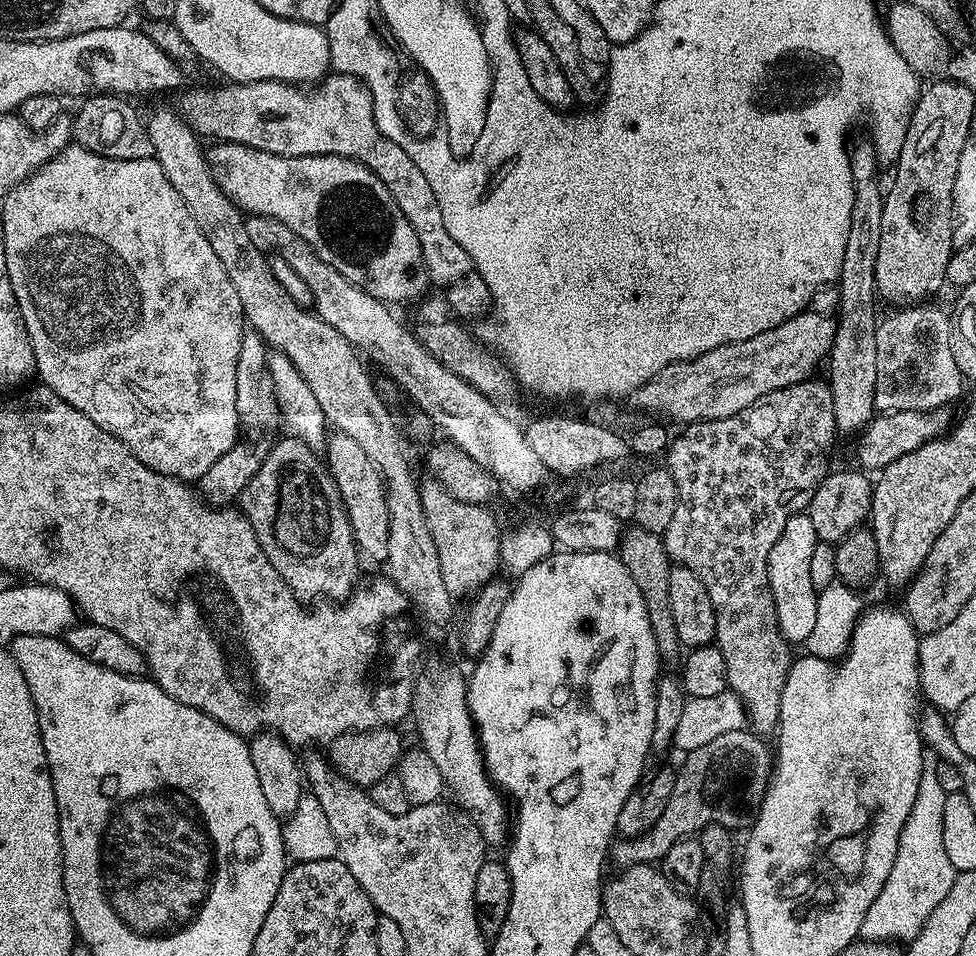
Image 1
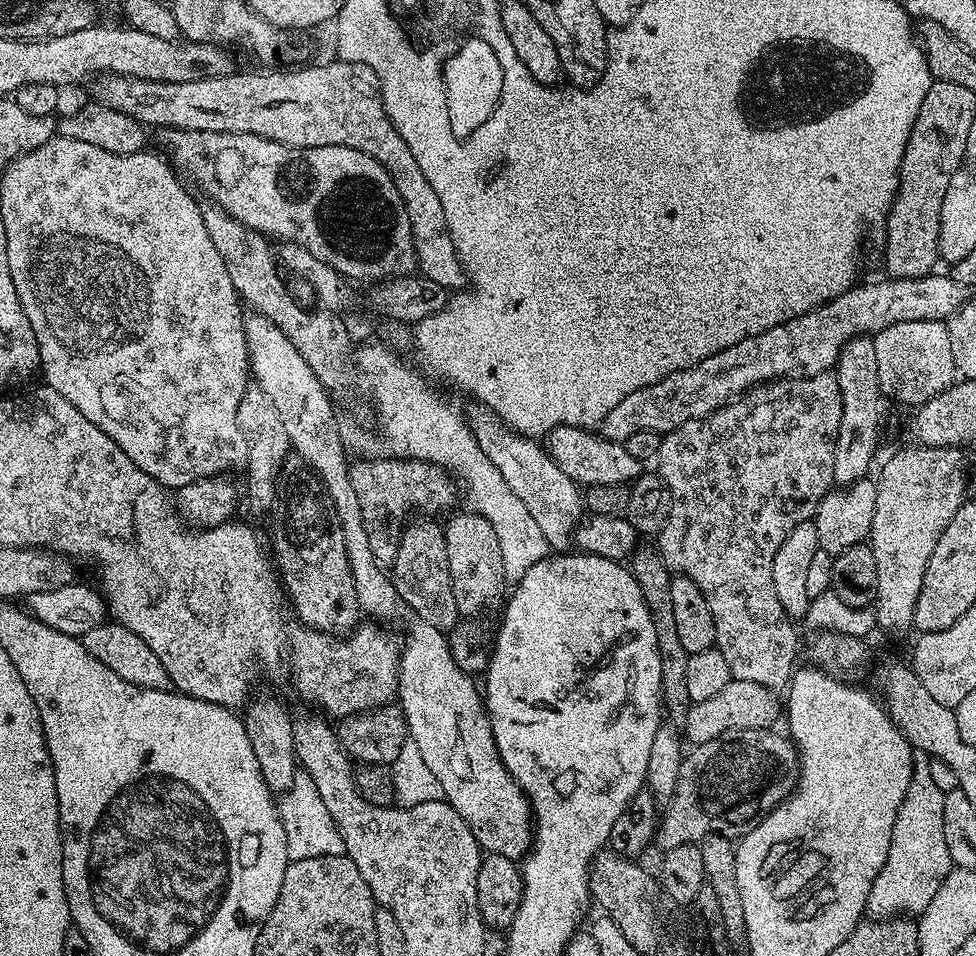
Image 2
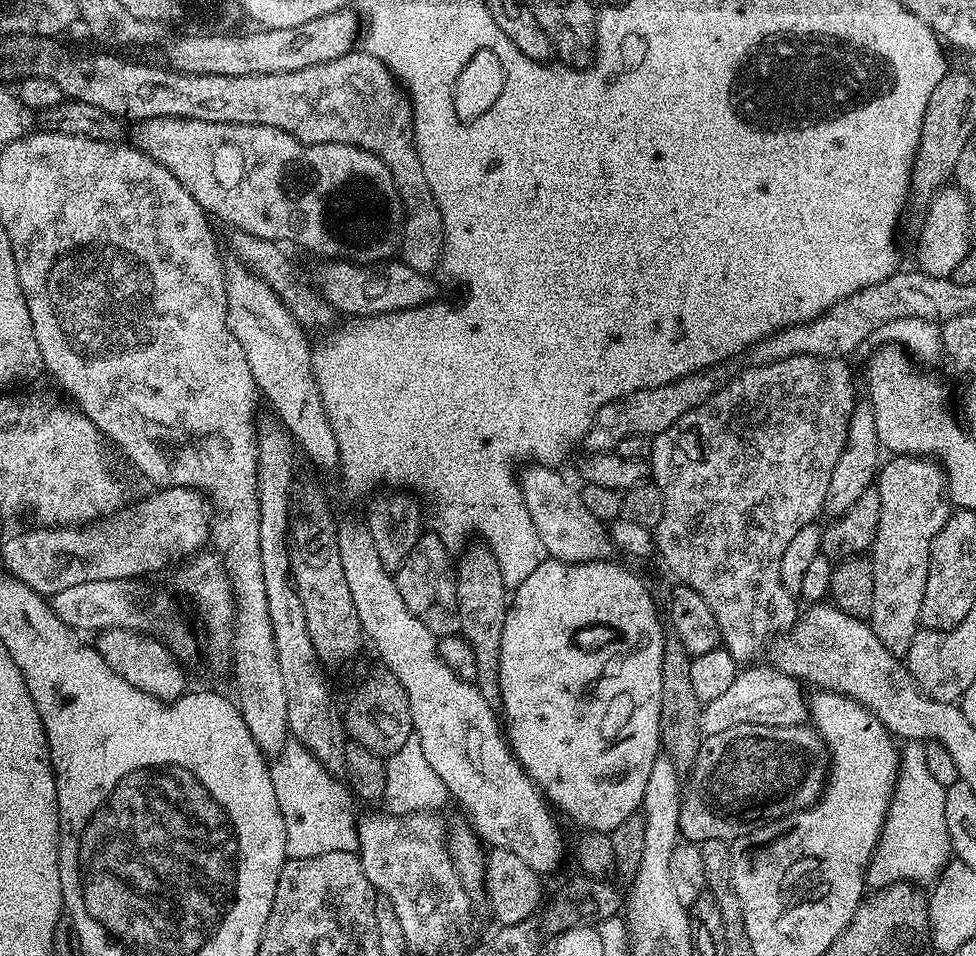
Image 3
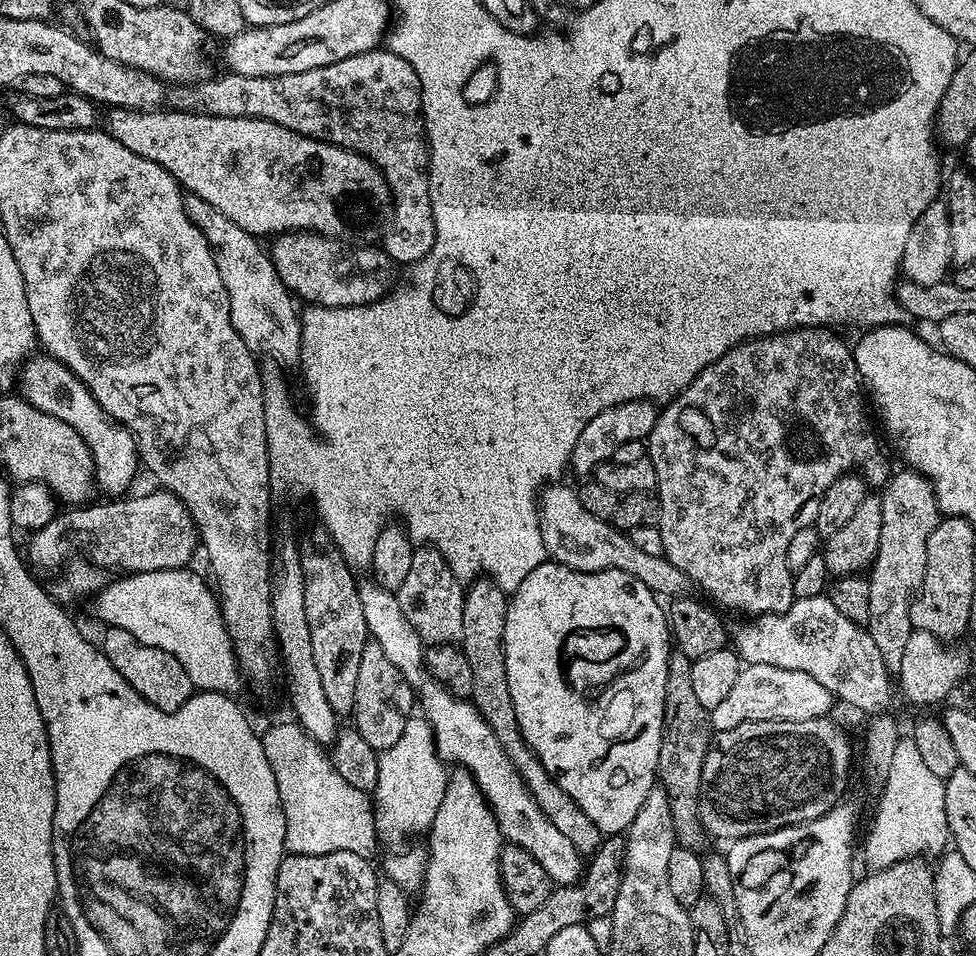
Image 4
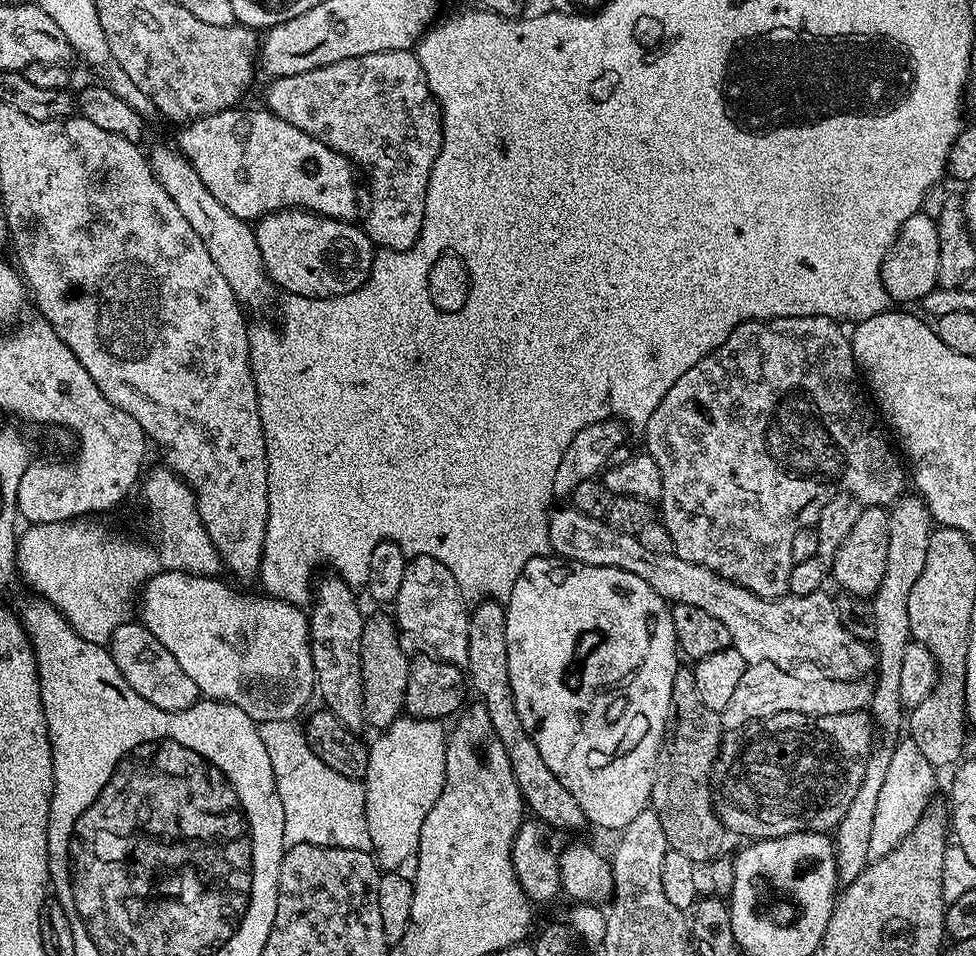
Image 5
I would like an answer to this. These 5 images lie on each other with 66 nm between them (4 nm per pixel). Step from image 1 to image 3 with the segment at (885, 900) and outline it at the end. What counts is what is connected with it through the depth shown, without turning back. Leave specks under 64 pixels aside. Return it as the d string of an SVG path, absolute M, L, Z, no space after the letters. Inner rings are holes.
M908 742L900 748L900 770L892 801L876 843L872 860L868 863L866 884L869 889L888 888L891 884L928 886L953 859L950 834L946 830L946 794L930 774L926 750L920 742Z

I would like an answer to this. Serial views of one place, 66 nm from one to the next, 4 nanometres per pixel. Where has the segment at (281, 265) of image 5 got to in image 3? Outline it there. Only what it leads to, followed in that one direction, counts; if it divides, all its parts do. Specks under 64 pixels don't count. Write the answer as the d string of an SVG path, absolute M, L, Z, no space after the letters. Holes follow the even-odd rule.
M396 258L379 264L353 264L350 260L328 260L321 264L324 265L320 268L318 291L331 308L337 313L345 312L343 315L348 318L377 316L383 312L401 312L404 308L417 308L428 304L438 296L438 284L437 281L436 284L432 281L431 275L415 272Z

